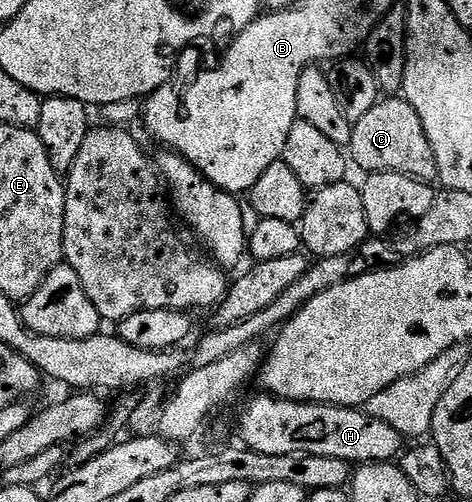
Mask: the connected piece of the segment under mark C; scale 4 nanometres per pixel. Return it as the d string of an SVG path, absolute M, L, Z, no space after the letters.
M386 96L377 102L368 112L368 116L360 116L358 122L353 123L354 131L348 147L349 157L365 172L381 172L391 170L397 174L409 174L411 178L434 180L438 178L438 165L432 144L424 132L424 124L420 124L420 116L416 116L416 108L408 104L401 96Z

